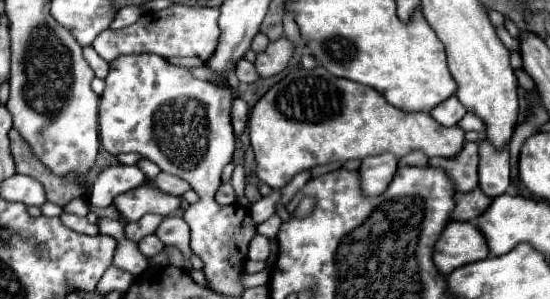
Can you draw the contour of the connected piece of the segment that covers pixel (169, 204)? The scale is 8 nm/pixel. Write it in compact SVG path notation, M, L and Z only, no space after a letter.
M145 183L143 187L135 187L123 195L117 195L113 199L113 205L117 207L119 215L123 215L127 223L131 223L147 213L169 217L181 205L181 199L155 189L151 183Z

